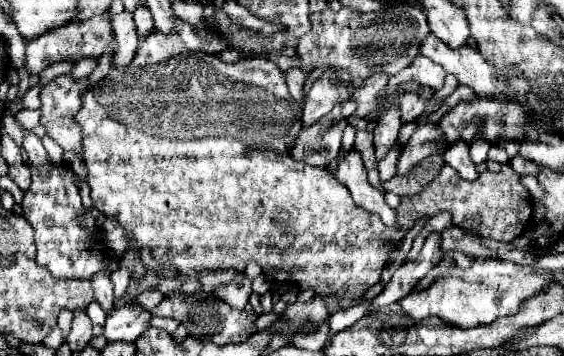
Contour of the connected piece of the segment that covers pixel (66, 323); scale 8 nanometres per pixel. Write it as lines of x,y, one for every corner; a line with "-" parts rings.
62,310
58,316
57,324
65,338
70,332
73,317
74,313
68,310

